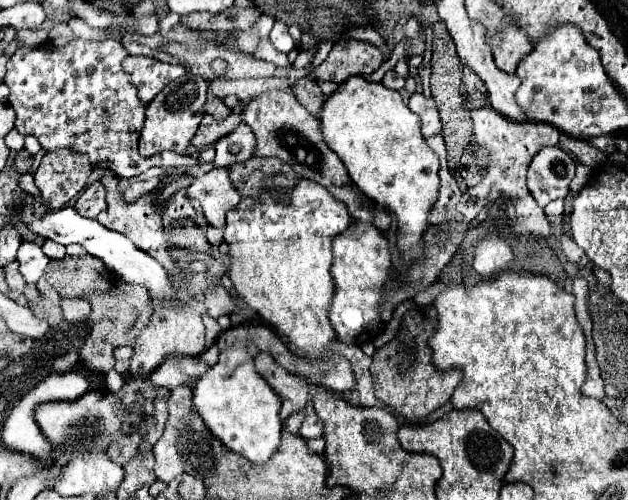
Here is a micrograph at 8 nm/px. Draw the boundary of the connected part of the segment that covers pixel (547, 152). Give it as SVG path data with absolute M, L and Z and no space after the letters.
M541 147L527 169L527 187L533 195L533 199L537 201L537 205L545 209L551 201L567 197L573 175L575 175L575 161L571 159L569 153L565 153L559 147Z

